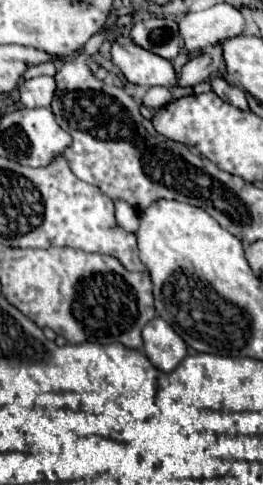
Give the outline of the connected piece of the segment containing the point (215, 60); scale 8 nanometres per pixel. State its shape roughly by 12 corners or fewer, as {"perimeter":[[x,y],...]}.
{"perimeter":[[222,45],[192,57],[178,75],[178,85],[194,87],[216,75]]}

